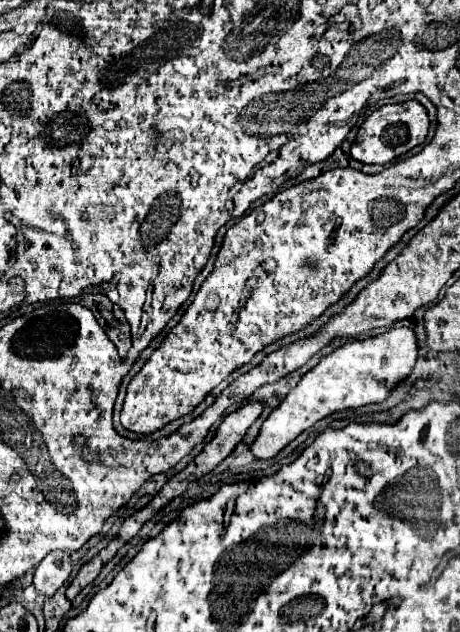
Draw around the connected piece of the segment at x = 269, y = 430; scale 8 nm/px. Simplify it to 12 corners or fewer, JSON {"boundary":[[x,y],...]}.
{"boundary":[[412,327],[324,355],[262,423],[272,459],[334,411],[382,403],[412,373]]}

